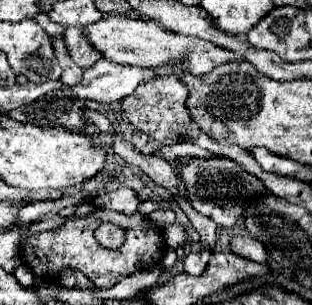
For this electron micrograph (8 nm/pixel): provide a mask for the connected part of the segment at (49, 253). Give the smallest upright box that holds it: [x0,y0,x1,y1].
[21,213,165,289]

